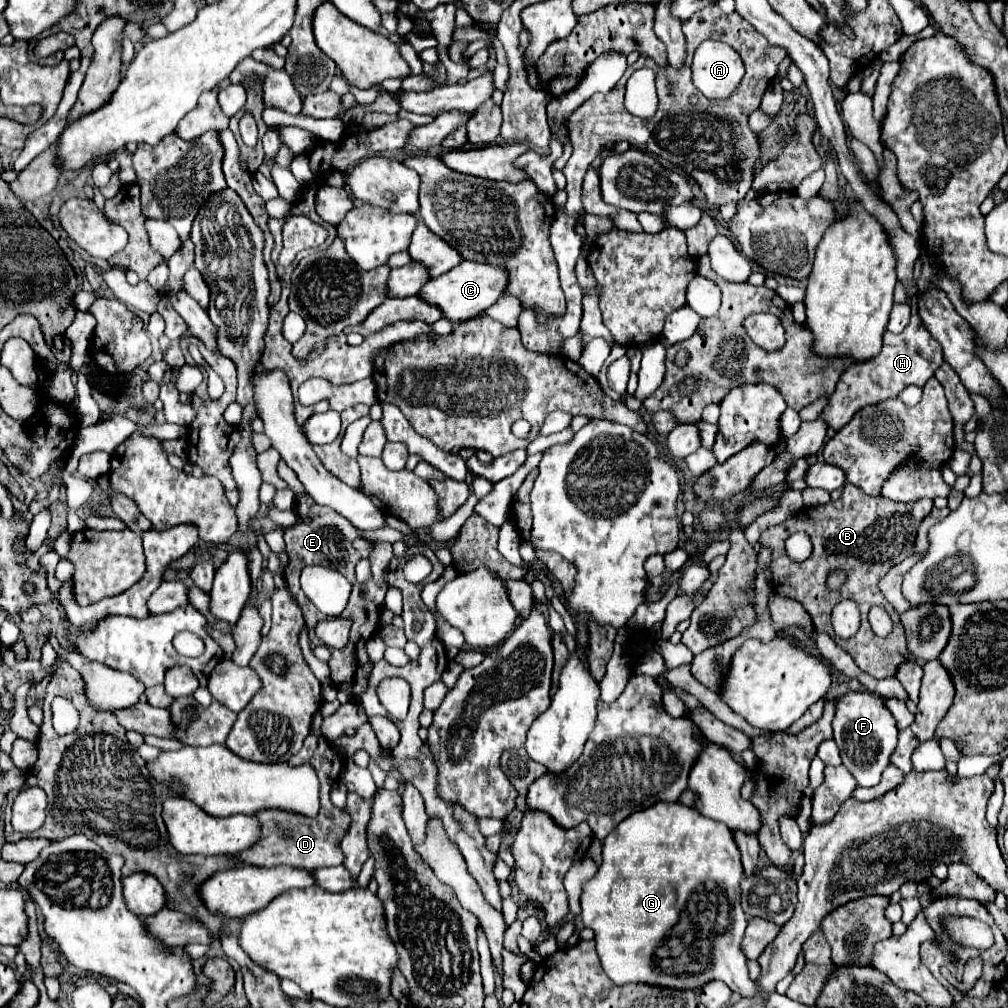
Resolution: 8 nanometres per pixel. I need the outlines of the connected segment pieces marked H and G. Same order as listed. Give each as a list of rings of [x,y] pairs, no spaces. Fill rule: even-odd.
[[[920,293],[910,299],[912,319],[910,319],[908,327],[898,335],[884,333],[884,345],[876,357],[866,359],[866,361],[856,361],[840,375],[836,391],[830,395],[830,401],[828,401],[826,409],[822,411],[822,417],[836,431],[842,429],[854,417],[854,413],[858,413],[862,407],[896,397],[906,385],[924,387],[924,383],[930,377],[934,377],[934,373],[944,363],[940,345],[936,343],[936,339],[930,339],[930,333],[924,329],[924,323],[918,317],[918,297],[920,297]]]
[[[678,801],[656,803],[646,811],[638,811],[626,817],[606,839],[602,847],[602,865],[598,873],[582,887],[582,923],[594,929],[596,951],[602,961],[604,973],[616,983],[648,983],[676,989],[698,989],[706,981],[720,979],[740,993],[742,997],[752,997],[756,985],[748,979],[746,957],[740,951],[740,941],[746,929],[746,915],[740,907],[740,881],[744,877],[738,847],[734,843],[734,833],[724,823],[710,823],[694,807],[686,807]],[[682,913],[688,915],[710,915],[710,921],[726,923],[724,931],[714,941],[714,951],[710,951],[710,967],[698,975],[658,975],[654,971],[654,953],[658,947],[666,945],[674,923],[680,923]]]

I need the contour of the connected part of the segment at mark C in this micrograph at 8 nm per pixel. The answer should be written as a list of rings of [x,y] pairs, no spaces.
[[[462,261],[452,271],[430,279],[422,289],[420,297],[424,297],[428,303],[442,309],[446,319],[458,321],[466,317],[474,317],[478,313],[484,313],[490,305],[494,305],[508,287],[508,271],[504,267],[492,267],[488,263],[474,263],[474,261]]]

